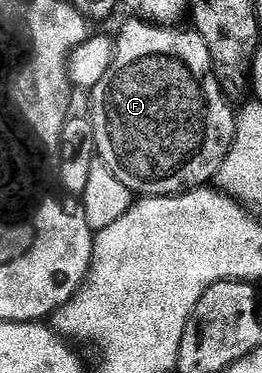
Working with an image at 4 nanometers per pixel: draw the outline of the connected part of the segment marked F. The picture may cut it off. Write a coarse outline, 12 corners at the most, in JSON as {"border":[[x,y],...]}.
{"border":[[128,17],[89,92],[135,196],[214,183],[235,139],[205,40]]}

